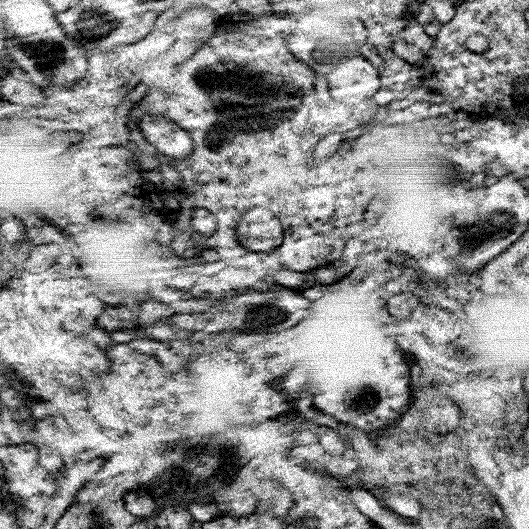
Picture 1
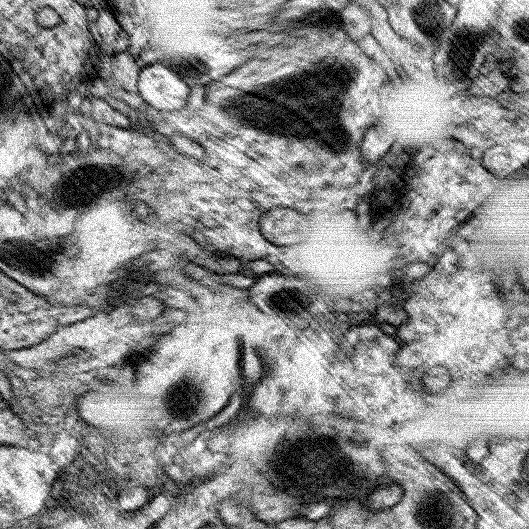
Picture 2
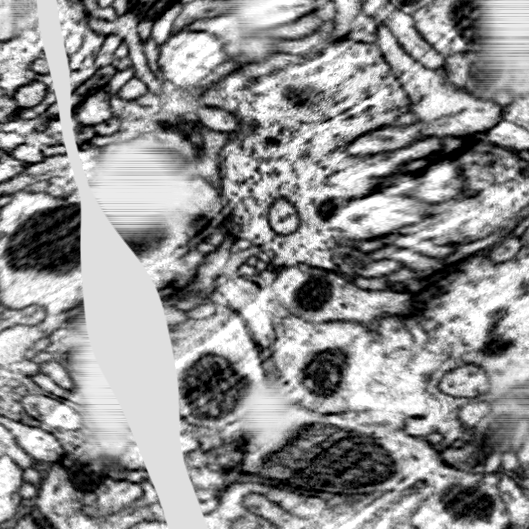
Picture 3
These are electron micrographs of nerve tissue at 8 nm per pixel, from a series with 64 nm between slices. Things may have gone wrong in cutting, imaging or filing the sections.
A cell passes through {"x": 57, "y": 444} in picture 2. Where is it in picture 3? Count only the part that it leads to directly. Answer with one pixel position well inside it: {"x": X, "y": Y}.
{"x": 41, "y": 445}

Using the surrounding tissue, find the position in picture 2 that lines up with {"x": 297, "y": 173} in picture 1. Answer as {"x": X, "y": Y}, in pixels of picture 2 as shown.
{"x": 231, "y": 172}

